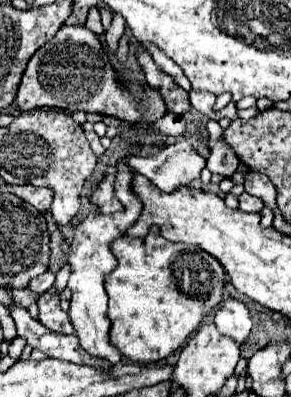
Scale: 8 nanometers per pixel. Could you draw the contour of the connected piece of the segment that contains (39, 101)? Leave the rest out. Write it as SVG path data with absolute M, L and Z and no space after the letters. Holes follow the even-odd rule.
M62 26L50 42L38 48L38 52L30 58L30 64L26 66L26 72L22 76L16 104L24 112L36 108L60 108L64 112L82 110L146 124L156 122L166 114L166 104L156 88L142 86L132 94L120 82L120 76L116 74L106 50L102 48L102 42L86 26ZM40 74L44 74L44 82Z

